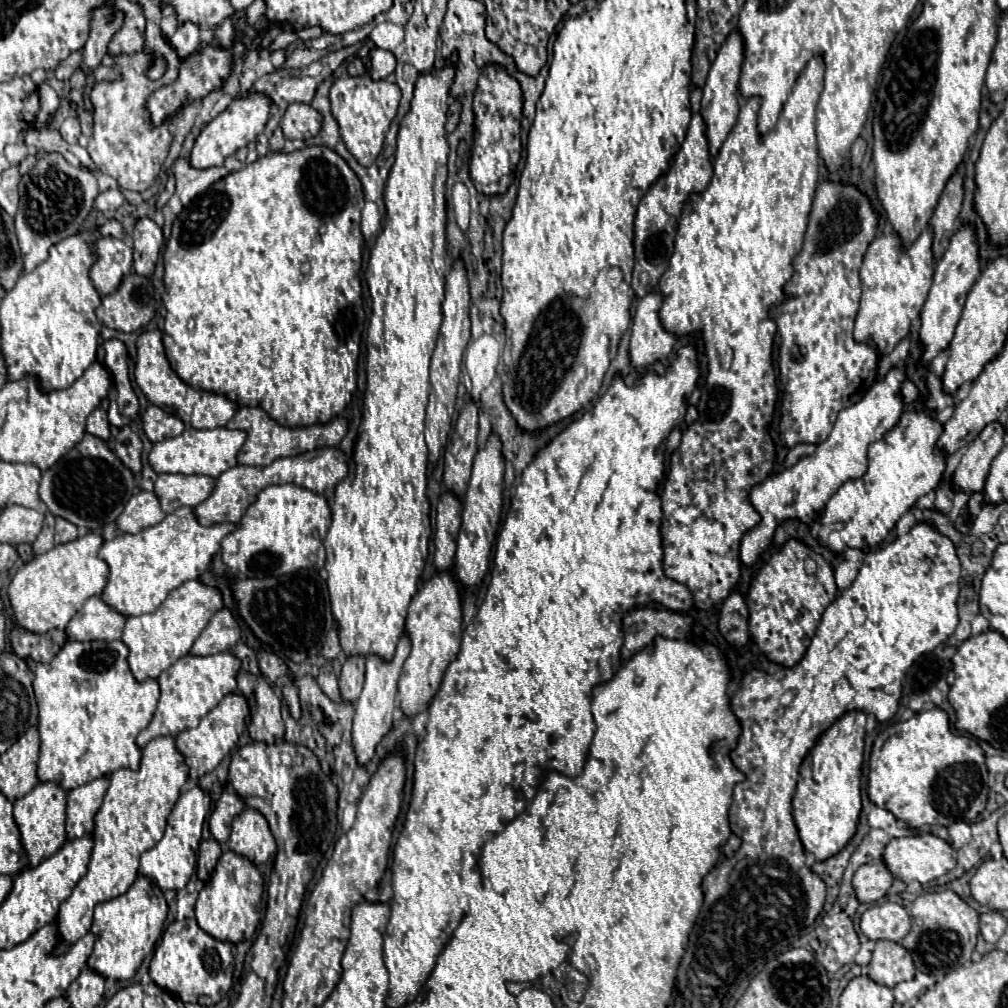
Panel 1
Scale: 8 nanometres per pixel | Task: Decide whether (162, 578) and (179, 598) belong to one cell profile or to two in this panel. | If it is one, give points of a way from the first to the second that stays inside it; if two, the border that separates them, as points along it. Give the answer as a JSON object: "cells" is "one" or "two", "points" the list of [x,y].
{"cells":"two","points":[[127,616],[153,613],[166,601],[170,591],[177,589],[186,581],[198,580]]}

